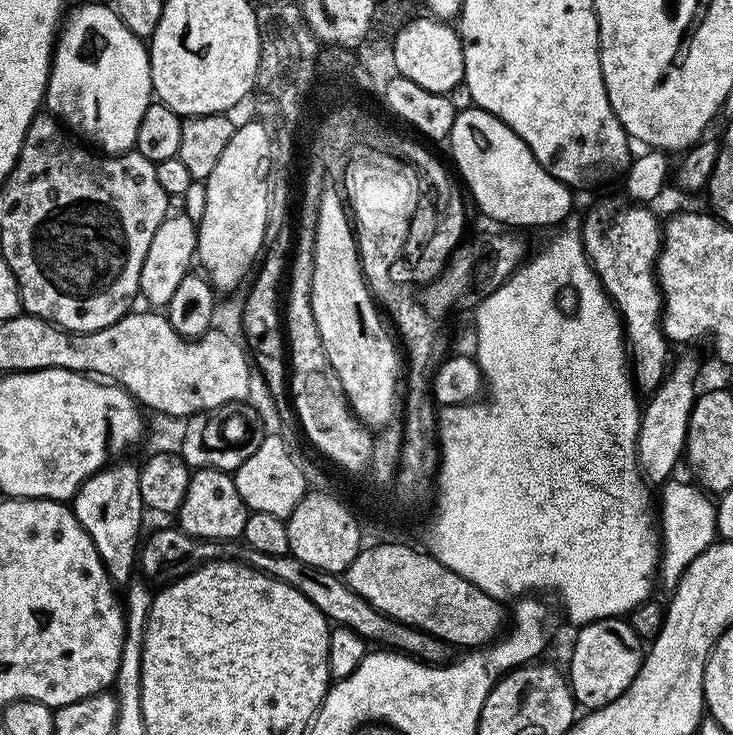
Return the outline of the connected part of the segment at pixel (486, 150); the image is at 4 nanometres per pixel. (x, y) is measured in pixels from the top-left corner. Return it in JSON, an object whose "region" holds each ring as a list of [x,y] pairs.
{"region":[[[468,106],[465,112],[464,109],[457,111],[451,144],[452,160],[468,187],[467,195],[470,200],[472,195],[473,202],[490,219],[500,223],[497,225],[520,229],[529,224],[532,228],[548,228],[567,218],[568,185],[553,178],[536,161],[530,146],[526,146],[526,142],[522,142],[522,138],[518,138],[518,134],[494,114],[475,106]]]}

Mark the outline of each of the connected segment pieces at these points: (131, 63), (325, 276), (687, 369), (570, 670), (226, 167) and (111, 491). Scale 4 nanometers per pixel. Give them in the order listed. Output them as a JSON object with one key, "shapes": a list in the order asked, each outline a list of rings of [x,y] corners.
{"shapes":[[[[84,4],[70,12],[59,29],[52,53],[52,71],[44,94],[47,111],[73,133],[81,132],[85,141],[93,140],[88,142],[101,153],[131,152],[136,147],[142,114],[154,102],[145,41],[126,30],[115,7]]],[[[332,190],[324,191],[316,207],[312,305],[326,358],[330,358],[330,366],[334,366],[338,382],[342,382],[345,398],[355,416],[372,430],[390,423],[392,411],[398,408],[398,377],[402,372],[402,360],[398,355],[397,341],[386,327],[385,317],[378,311],[364,278],[357,233],[349,209],[341,193]]],[[[684,356],[669,367],[668,374],[655,392],[647,397],[640,413],[640,429],[636,439],[636,462],[647,483],[660,486],[673,475],[676,463],[684,456],[684,443],[692,407],[698,395],[696,360]]],[[[624,618],[595,620],[583,625],[577,632],[580,633],[572,644],[572,661],[566,667],[572,697],[581,709],[605,708],[618,698],[618,694],[628,689],[638,674],[645,653],[640,635]]],[[[256,118],[251,119],[237,127],[222,158],[218,158],[218,166],[214,166],[207,180],[203,181],[206,210],[198,223],[196,254],[199,267],[206,273],[213,289],[220,294],[234,291],[243,282],[244,275],[246,280],[266,244],[272,133],[267,124]]],[[[126,460],[114,462],[102,468],[99,472],[80,484],[72,499],[72,509],[79,524],[91,536],[99,556],[103,560],[104,568],[108,572],[113,585],[126,586],[133,579],[138,562],[139,534],[142,528],[142,520],[146,517],[146,509],[142,502],[141,490],[139,489],[139,467],[134,463],[128,464]]]]}

